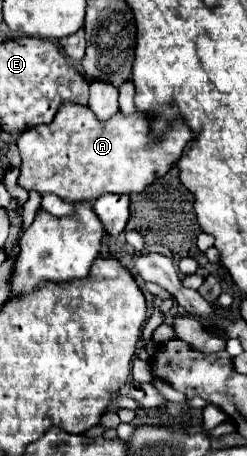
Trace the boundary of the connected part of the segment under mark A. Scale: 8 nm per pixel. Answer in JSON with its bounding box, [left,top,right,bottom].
[18,104,194,202]

